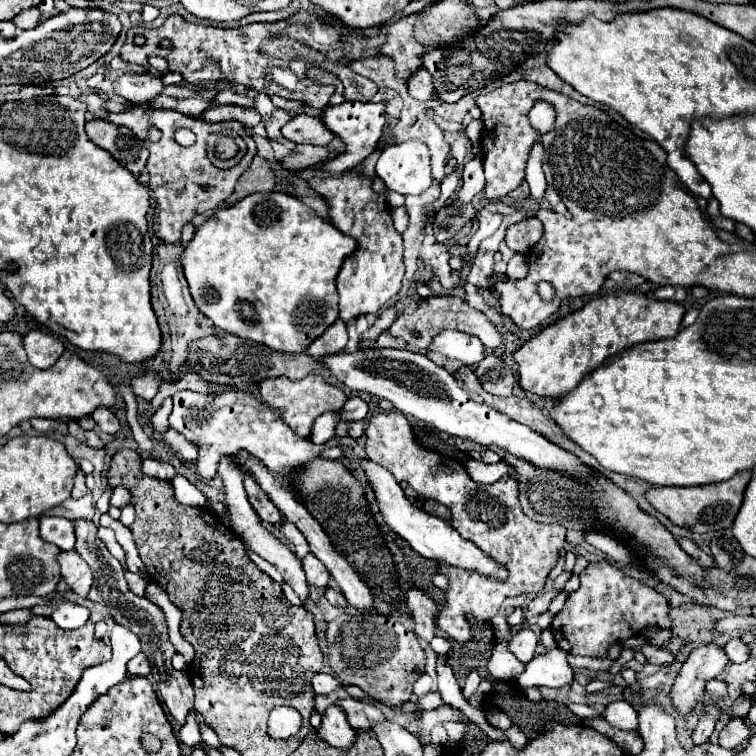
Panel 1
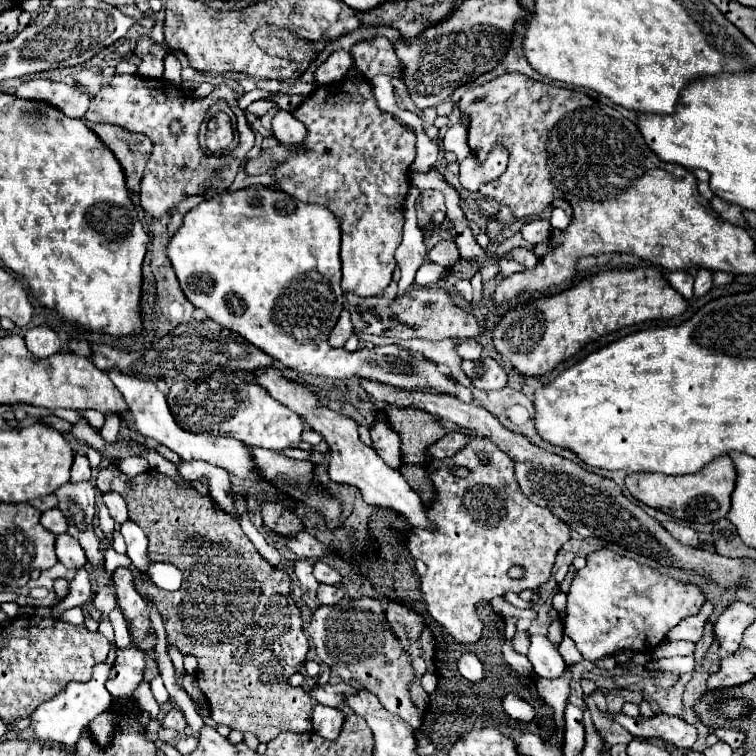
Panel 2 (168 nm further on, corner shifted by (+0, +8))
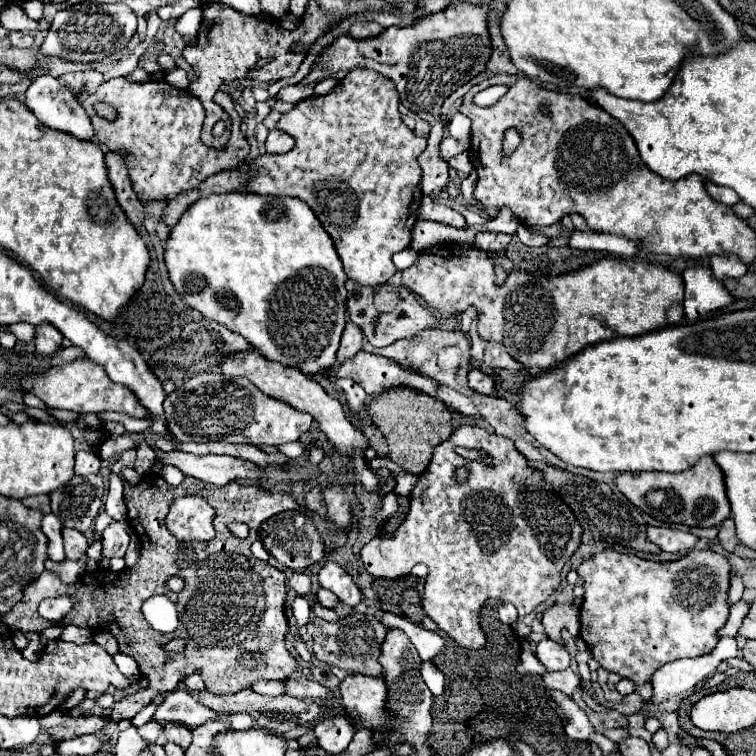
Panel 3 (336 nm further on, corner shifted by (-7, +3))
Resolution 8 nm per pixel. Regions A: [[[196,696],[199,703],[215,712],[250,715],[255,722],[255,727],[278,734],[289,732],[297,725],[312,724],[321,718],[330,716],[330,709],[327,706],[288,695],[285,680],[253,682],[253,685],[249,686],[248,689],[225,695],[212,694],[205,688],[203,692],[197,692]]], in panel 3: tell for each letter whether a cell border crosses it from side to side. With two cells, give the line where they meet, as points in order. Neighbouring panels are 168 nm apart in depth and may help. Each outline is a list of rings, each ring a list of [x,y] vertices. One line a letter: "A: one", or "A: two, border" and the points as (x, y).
A: two, border (248, 688), (268, 696), (286, 694)

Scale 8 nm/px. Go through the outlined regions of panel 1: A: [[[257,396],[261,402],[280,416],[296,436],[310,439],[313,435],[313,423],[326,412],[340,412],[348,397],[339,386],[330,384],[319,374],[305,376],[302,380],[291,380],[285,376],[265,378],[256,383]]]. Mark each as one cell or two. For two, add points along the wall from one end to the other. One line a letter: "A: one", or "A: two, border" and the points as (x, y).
A: one

